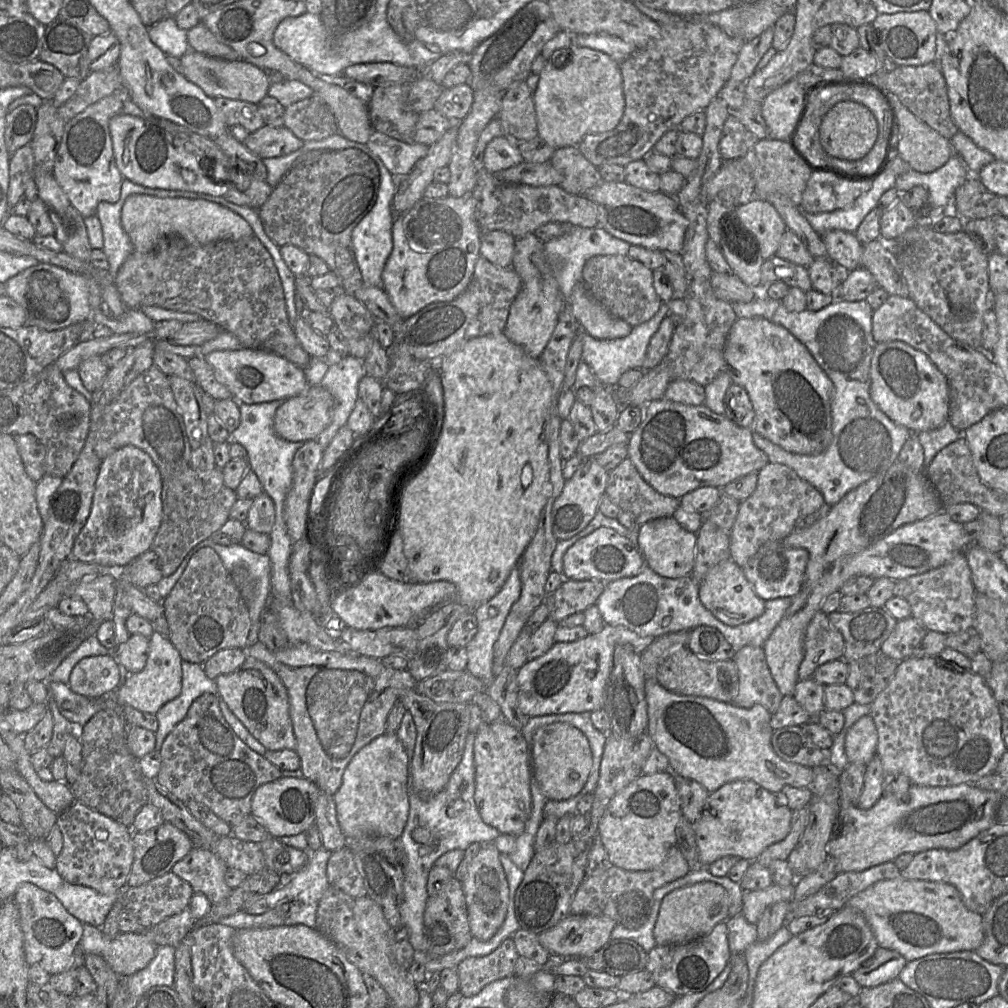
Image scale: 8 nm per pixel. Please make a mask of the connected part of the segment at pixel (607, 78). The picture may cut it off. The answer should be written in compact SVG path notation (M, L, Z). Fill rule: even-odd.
M585 47L560 49L553 53L540 72L537 88L533 93L538 137L555 149L577 146L587 134L599 134L614 129L620 122L625 108L623 80L620 63L609 55ZM569 54L569 59L558 64L556 59Z

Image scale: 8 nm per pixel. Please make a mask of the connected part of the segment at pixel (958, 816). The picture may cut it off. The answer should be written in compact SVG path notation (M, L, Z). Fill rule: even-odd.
M912 784L907 801L882 797L867 810L857 805L841 808L836 828L826 846L828 858L838 864L838 871L863 871L894 861L903 853L916 854L930 849L955 850L991 827L1003 796L973 784L921 786Z

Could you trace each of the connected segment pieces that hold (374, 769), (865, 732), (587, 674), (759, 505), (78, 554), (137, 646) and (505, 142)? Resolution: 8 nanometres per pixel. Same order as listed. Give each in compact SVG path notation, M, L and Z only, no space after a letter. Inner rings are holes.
M384 733L361 748L346 767L342 784L333 795L336 815L346 839L371 836L400 838L409 814L409 757L396 734Z
M871 714L859 718L848 730L845 753L849 763L868 765L877 754L878 733Z
M605 624L600 631L590 633L581 640L556 642L545 654L528 661L517 670L519 708L530 718L604 709L615 647L629 645L641 655L654 639L655 637L640 636L623 625Z
M768 463L757 473L757 477L756 489L740 502L729 534L730 559L739 567L743 567L763 545L783 540L792 532L799 519L824 504L822 494L787 466Z
M127 445L110 454L100 464L91 512L75 539L71 556L83 562L99 564L107 570L128 567L132 561L151 549L162 521L161 493L162 477L146 452L133 445Z
M131 634L126 642L111 650L113 650L116 662L121 665L124 672L139 672L147 663L149 638L141 634Z
M508 136L494 138L486 147L483 157L484 171L496 174L520 164L522 155L517 142Z

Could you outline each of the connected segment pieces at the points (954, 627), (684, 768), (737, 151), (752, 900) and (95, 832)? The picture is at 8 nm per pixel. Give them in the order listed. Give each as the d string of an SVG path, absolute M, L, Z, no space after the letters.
M964 552L952 557L940 567L895 581L894 596L905 599L911 607L911 617L929 631L951 634L973 626L975 616L975 588Z
M646 679L645 694L648 706L646 733L653 741L654 748L667 756L669 770L674 775L694 780L710 794L726 783L752 781L763 789L777 794L785 786L808 788L813 781L813 769L782 760L771 744L774 729L770 720L772 714L762 705L750 708L736 706L732 702L722 702L702 696L680 695L665 689L655 679Z
M731 113L725 121L719 142L723 162L744 157L758 141L759 138L741 123L736 114Z
M773 884L767 889L744 891L742 894L741 914L751 924L756 924L766 908L780 901L792 901L793 885L782 887Z
M78 801L58 814L56 825L63 836L63 847L57 856L55 870L65 881L90 887L101 894L118 892L127 885L134 860L134 831L131 828Z

